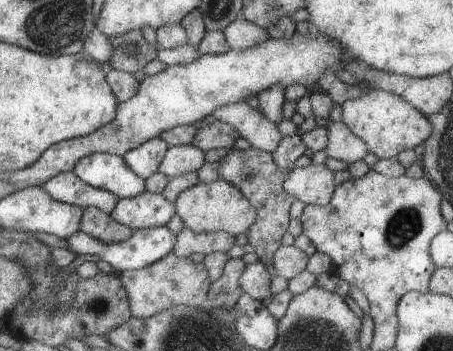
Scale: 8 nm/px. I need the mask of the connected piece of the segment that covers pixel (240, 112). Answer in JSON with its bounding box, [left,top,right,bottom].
[211,101,280,153]

